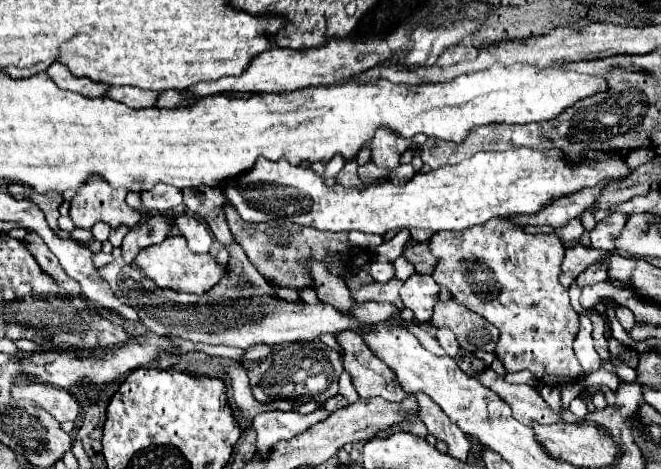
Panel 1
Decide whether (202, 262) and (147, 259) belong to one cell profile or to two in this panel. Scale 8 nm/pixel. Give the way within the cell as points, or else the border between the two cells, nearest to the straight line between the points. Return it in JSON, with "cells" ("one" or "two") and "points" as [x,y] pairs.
{"cells":"one","points":[[175,258]]}

